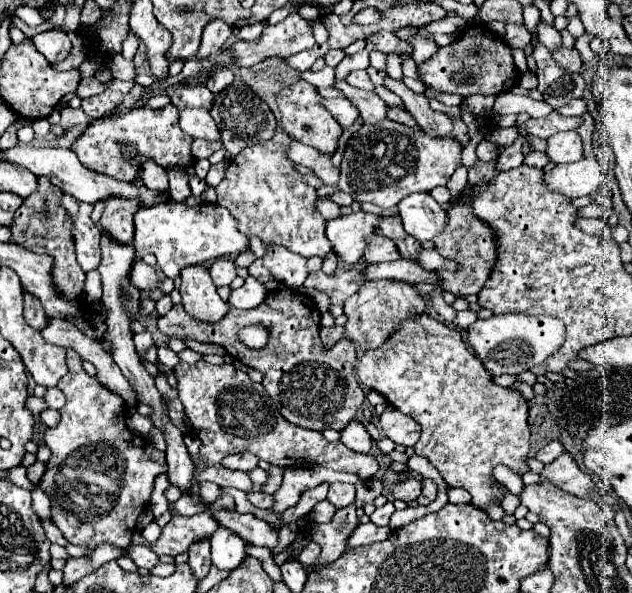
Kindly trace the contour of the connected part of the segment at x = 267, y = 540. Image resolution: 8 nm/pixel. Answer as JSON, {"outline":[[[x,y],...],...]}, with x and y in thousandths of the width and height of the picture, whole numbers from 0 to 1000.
{"outline":[[[348,862],[339,868],[342,879],[348,879],[351,885],[358,885],[361,892],[373,895],[386,912],[396,912],[402,919],[415,919],[421,926],[434,926],[440,922],[443,912],[443,895],[434,892],[430,885],[424,885],[421,879],[389,865],[380,868],[373,862]]]}

